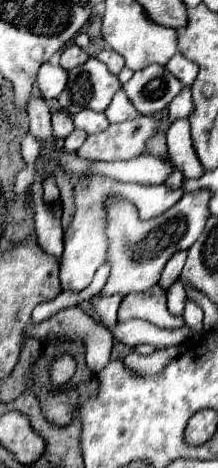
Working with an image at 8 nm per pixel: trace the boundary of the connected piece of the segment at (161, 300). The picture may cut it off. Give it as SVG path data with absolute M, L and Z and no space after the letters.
M149 288L139 294L129 294L123 298L118 309L118 321L141 318L157 328L181 328L185 324L183 316L173 316L167 310L167 292L163 288Z

